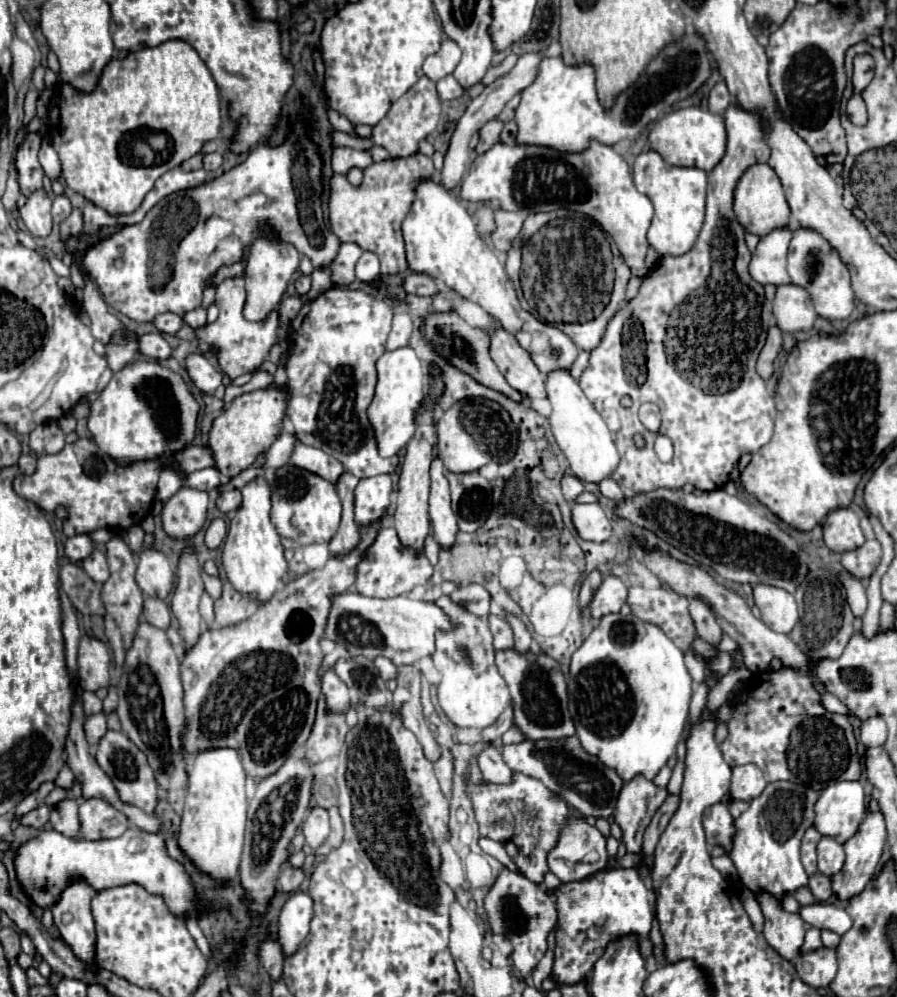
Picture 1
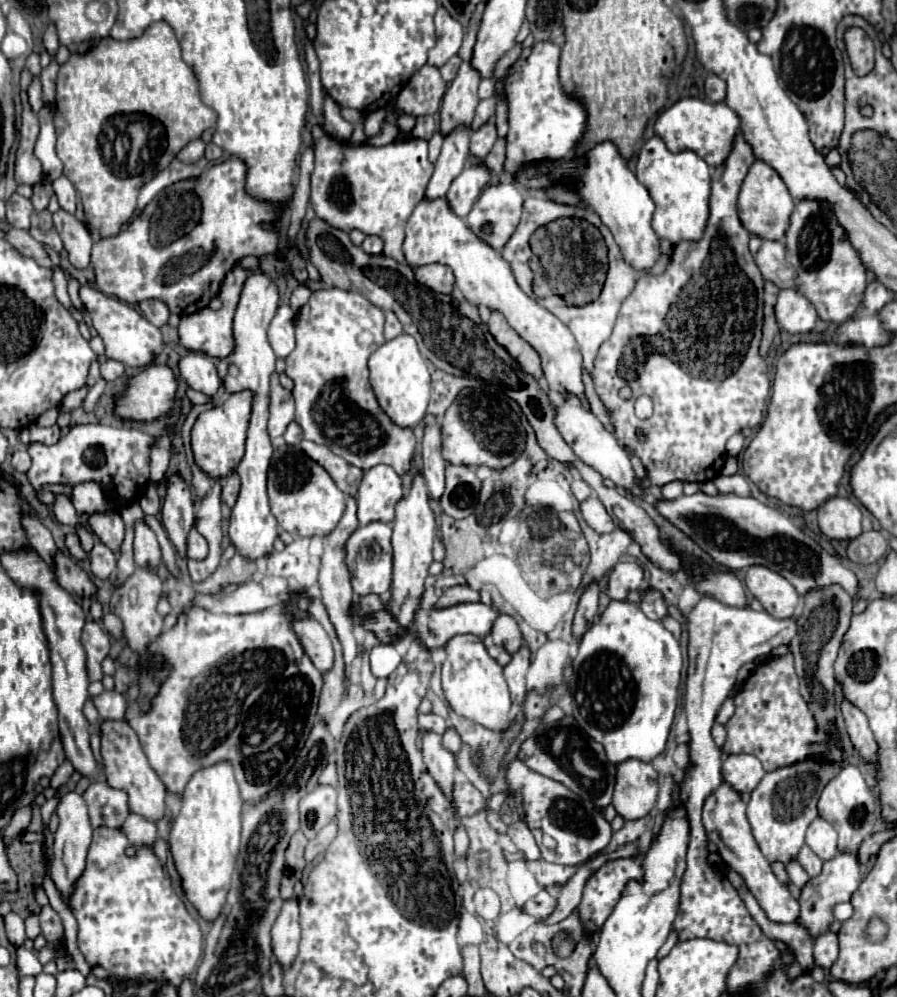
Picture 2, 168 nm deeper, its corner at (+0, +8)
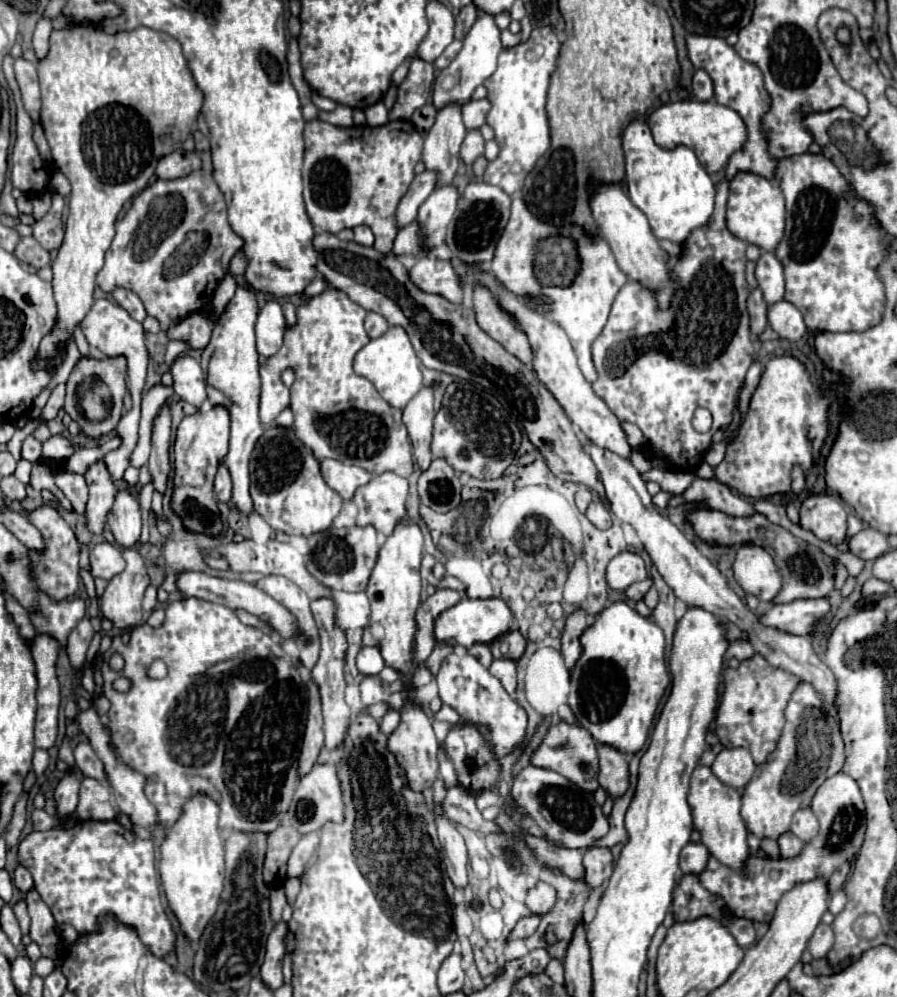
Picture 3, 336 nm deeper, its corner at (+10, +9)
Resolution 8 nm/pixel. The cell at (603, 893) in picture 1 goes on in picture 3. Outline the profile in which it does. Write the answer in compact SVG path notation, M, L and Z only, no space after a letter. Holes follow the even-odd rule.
M587 848L583 866L585 866L583 882L591 890L595 890L613 874L613 854L609 848Z

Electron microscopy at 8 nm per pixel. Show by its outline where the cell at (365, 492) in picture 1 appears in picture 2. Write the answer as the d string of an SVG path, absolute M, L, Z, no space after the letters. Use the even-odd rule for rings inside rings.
M389 465L365 471L357 491L357 517L361 525L371 521L389 523L395 519L395 505L403 497L401 477Z

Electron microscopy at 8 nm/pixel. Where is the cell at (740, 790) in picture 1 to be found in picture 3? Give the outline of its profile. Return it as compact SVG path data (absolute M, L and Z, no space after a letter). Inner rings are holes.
M723 748L717 754L711 770L723 784L743 788L755 774L755 762L745 748Z

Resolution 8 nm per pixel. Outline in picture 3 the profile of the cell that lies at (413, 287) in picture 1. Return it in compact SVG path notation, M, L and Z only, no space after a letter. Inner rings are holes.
M421 256L417 264L409 270L411 282L429 294L439 294L449 302L459 304L463 300L463 288L449 260L439 260L435 256Z

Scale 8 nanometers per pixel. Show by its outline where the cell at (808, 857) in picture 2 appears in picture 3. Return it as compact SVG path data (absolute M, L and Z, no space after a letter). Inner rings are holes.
M787 832L785 836L781 836L781 840L777 840L777 842L779 842L779 848L781 848L781 856L783 858L797 858L801 854L803 844L791 832Z

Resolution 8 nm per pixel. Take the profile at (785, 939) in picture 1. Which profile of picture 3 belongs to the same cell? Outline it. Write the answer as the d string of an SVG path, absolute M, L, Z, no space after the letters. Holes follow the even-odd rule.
M697 766L691 776L689 790L689 806L693 814L693 828L701 834L701 842L707 846L711 856L715 856L721 864L731 870L745 874L745 862L751 856L747 846L747 828L739 814L741 794L735 788L723 784L707 766Z

